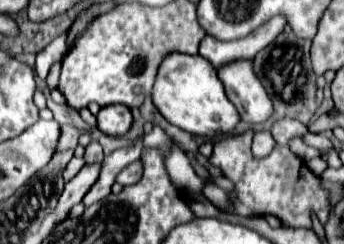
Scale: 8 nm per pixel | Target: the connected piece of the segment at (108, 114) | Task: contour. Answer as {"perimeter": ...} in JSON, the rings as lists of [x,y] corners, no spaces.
{"perimeter":[[[106,105],[100,109],[96,119],[98,119],[96,123],[98,129],[112,137],[126,135],[132,127],[132,111],[124,105]]]}

